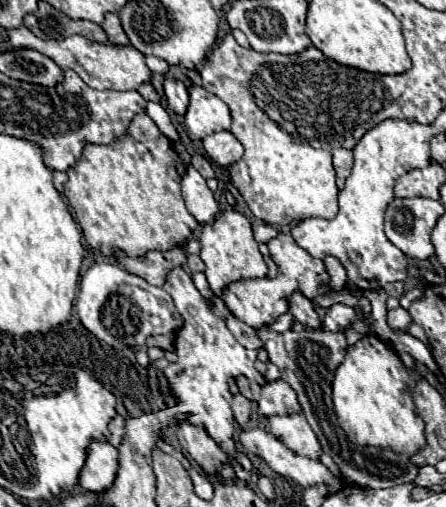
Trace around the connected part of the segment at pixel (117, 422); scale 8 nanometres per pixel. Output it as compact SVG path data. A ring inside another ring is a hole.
M115 415L115 417L109 421L107 429L109 429L109 433L111 433L109 443L115 445L115 447L119 447L121 439L123 439L123 435L125 435L125 419L123 419L121 415Z

